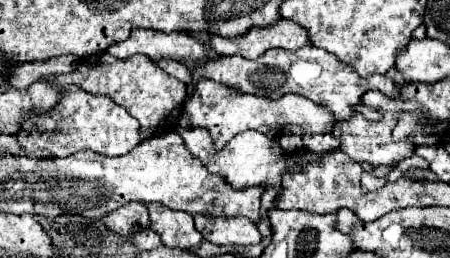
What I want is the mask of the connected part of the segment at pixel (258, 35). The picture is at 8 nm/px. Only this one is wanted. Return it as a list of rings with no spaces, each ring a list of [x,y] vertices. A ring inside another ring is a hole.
[[[279,21],[269,27],[261,29],[249,29],[245,37],[237,39],[225,39],[225,37],[211,37],[209,39],[211,49],[215,49],[219,55],[241,55],[245,59],[257,59],[269,49],[299,49],[309,45],[309,33],[293,23],[293,21]]]

